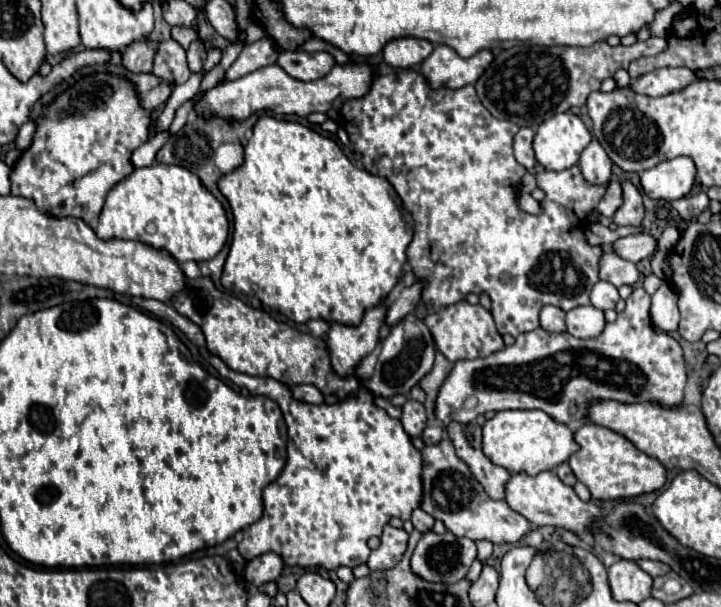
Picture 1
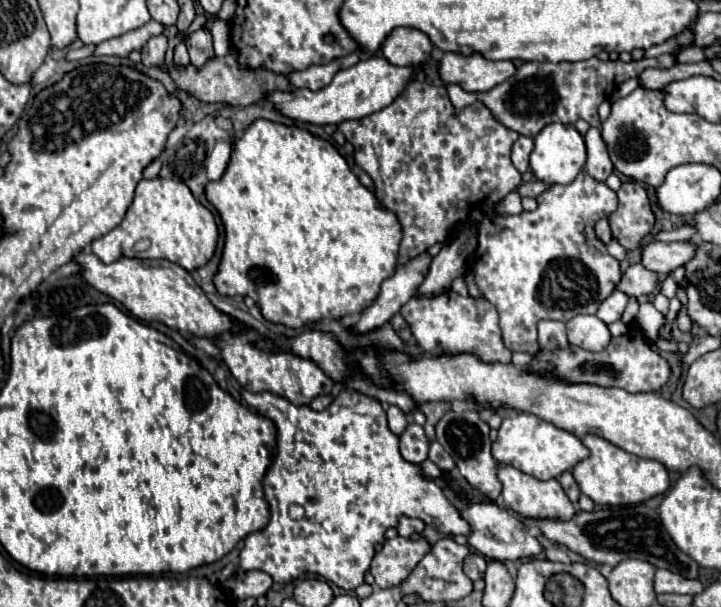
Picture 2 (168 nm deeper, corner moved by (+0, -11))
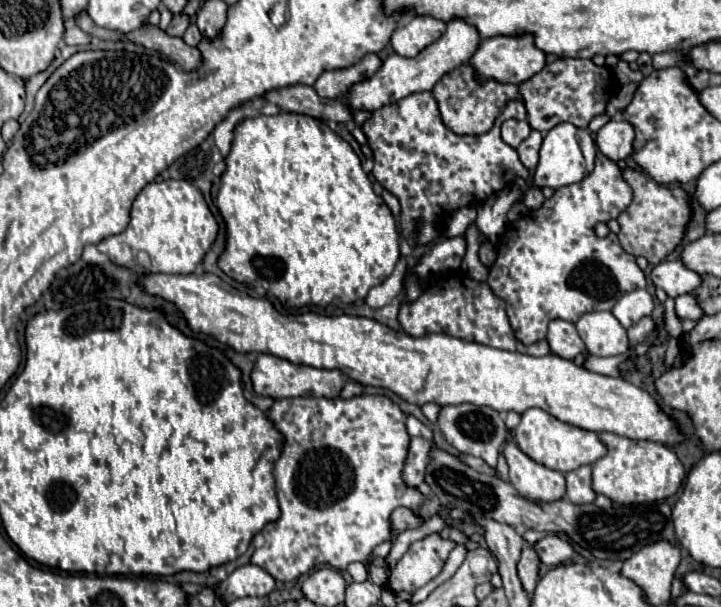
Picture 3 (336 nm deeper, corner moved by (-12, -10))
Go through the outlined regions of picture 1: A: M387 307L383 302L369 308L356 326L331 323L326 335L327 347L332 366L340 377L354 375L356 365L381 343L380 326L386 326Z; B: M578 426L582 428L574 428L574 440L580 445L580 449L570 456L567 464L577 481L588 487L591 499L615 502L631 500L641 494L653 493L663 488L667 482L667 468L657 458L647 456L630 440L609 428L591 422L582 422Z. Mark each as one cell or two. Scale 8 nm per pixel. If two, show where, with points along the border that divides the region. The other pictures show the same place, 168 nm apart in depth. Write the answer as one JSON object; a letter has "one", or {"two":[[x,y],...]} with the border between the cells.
{"A":"one","B":"one"}

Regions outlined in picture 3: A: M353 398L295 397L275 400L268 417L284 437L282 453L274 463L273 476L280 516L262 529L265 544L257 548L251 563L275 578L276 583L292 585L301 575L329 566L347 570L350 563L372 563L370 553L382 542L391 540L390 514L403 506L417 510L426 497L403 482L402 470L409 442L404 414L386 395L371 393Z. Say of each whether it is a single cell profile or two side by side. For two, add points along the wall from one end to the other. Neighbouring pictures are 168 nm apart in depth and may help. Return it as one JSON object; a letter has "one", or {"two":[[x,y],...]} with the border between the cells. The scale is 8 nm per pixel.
{"A":"one"}

